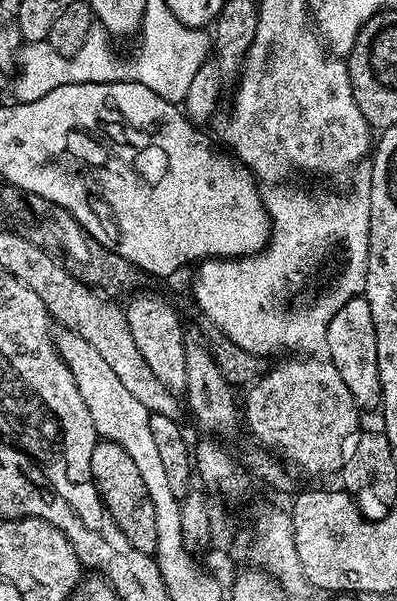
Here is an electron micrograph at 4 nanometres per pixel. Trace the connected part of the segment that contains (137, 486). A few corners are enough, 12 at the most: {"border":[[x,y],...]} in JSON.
{"border":[[123,445],[91,453],[97,494],[123,537],[156,556],[155,505]]}

